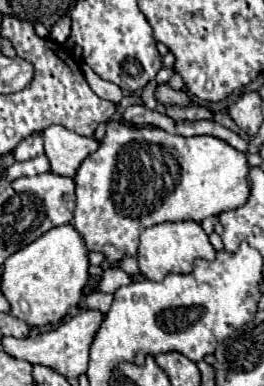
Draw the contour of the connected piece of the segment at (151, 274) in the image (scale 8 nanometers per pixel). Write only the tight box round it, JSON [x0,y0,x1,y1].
[137,220,215,280]

